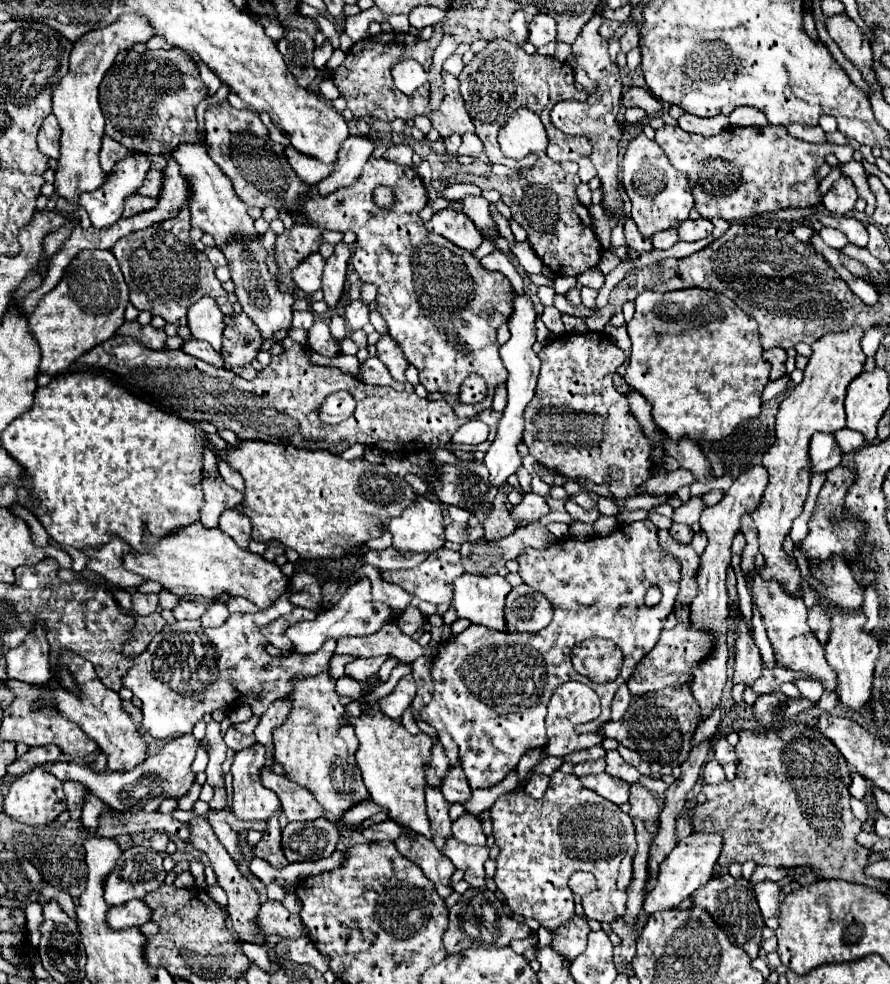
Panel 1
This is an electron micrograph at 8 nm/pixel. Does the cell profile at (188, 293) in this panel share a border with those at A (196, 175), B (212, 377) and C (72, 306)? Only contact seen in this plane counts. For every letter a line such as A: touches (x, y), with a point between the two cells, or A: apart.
A: touches (190, 215)
B: apart
C: touches (121, 273)

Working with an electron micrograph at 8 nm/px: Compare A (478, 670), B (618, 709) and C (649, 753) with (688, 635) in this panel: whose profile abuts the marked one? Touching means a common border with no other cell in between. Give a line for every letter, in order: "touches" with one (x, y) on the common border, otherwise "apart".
A: touches (645, 655)
B: touches (628, 689)
C: touches (660, 690)

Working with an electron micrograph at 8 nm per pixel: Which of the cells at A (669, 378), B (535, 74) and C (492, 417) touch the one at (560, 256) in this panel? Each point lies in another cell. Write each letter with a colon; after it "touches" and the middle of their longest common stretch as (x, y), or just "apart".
A: apart
B: touches (551, 158)
C: apart

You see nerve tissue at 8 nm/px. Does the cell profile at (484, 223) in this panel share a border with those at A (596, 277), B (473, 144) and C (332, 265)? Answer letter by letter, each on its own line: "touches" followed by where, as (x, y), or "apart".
A: apart
B: apart
C: apart

